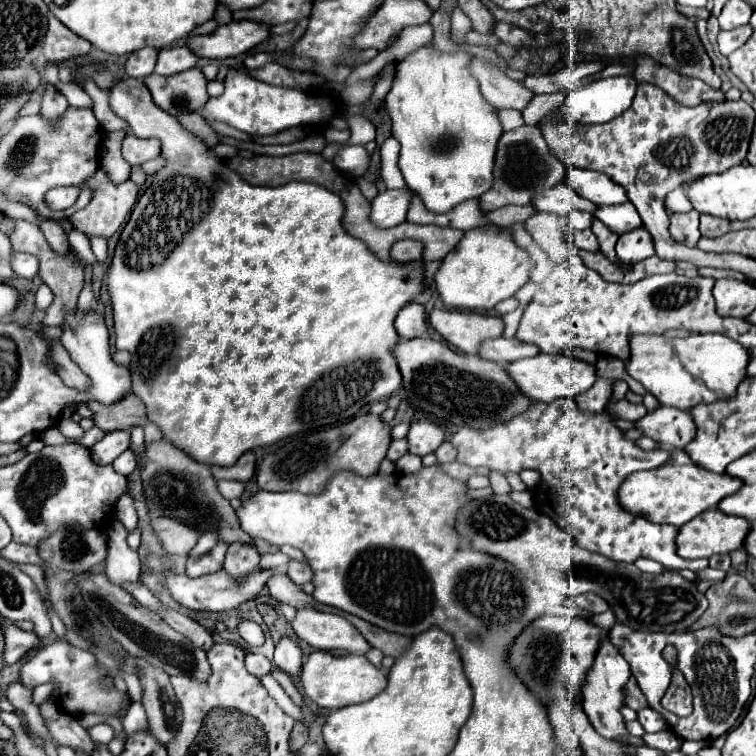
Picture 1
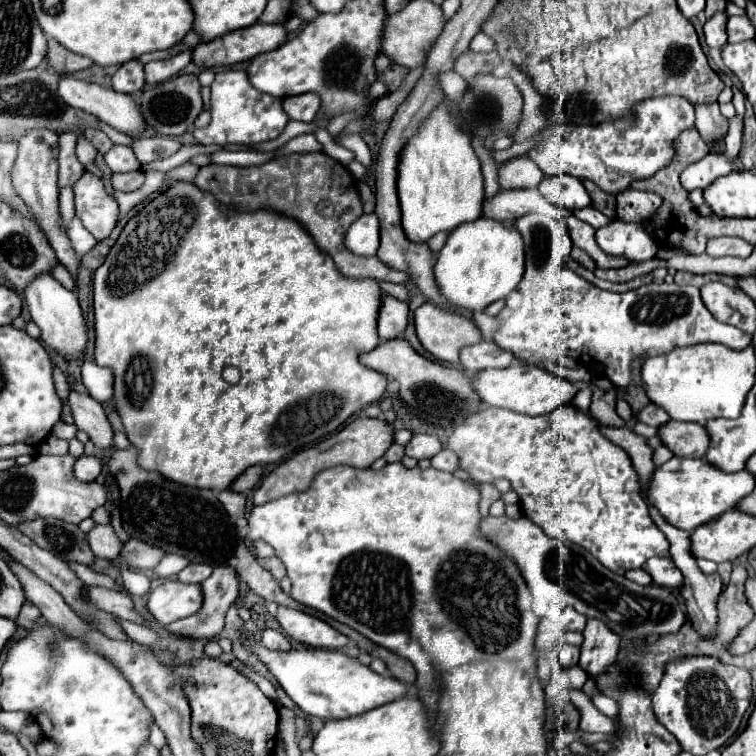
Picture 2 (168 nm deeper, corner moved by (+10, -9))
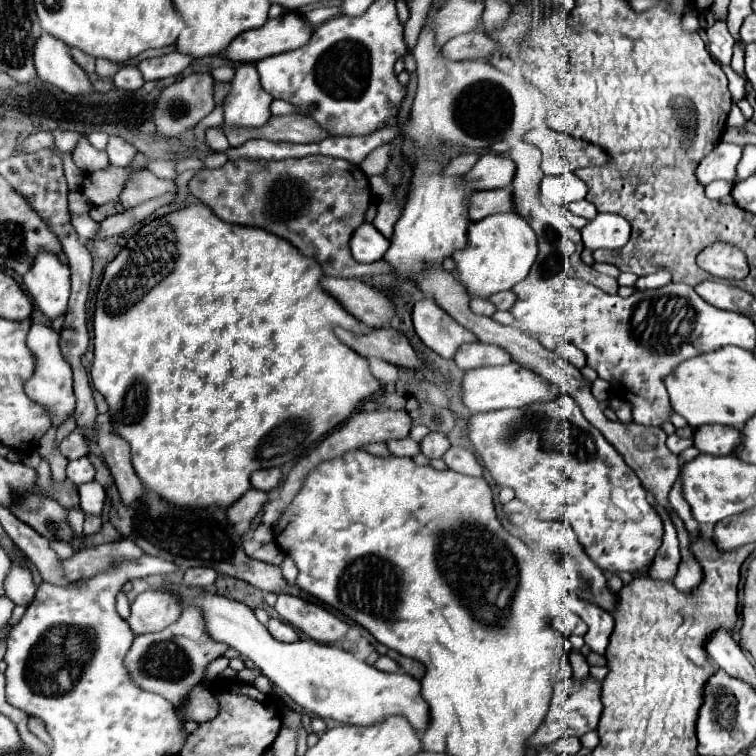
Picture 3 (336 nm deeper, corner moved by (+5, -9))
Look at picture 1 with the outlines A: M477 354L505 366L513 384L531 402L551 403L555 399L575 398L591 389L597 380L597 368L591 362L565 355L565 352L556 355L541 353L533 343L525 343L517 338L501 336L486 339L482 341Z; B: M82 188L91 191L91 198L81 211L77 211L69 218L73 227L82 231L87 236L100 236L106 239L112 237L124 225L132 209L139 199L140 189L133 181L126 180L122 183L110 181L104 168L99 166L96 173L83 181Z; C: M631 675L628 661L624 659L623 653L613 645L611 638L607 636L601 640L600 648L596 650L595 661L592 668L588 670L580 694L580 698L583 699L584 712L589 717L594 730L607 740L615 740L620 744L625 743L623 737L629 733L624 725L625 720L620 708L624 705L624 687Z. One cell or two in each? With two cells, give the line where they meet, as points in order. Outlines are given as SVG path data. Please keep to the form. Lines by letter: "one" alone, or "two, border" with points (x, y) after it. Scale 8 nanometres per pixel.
A: two, border (540, 352), (522, 358), (504, 365)
B: one
C: one

